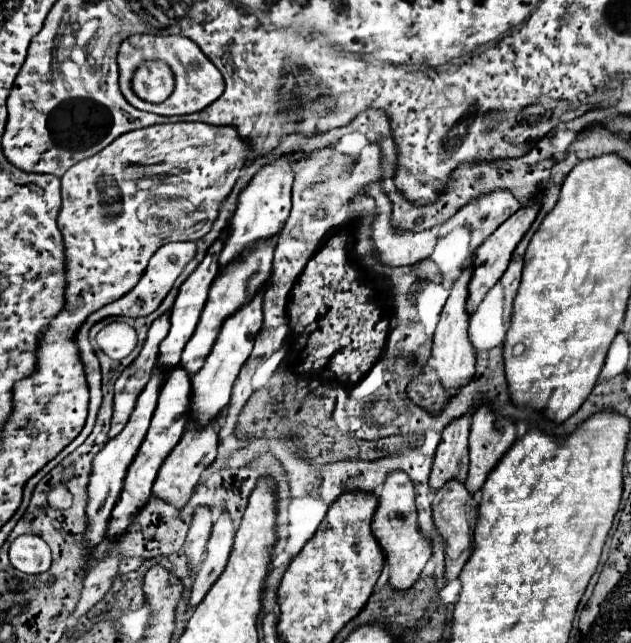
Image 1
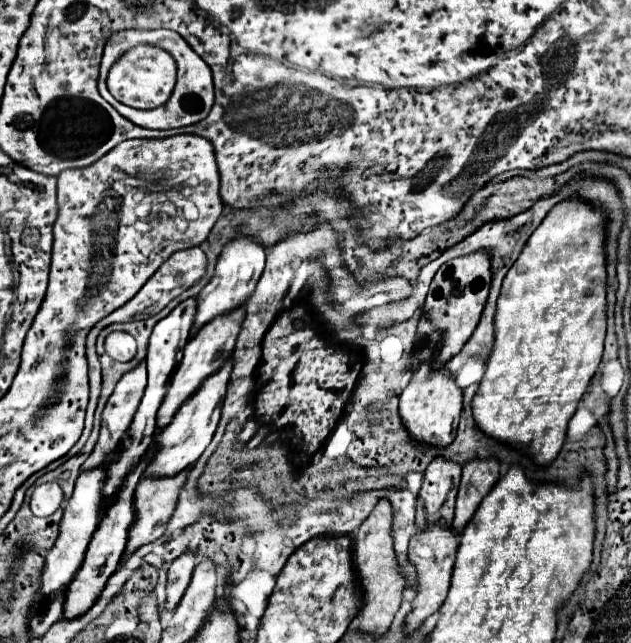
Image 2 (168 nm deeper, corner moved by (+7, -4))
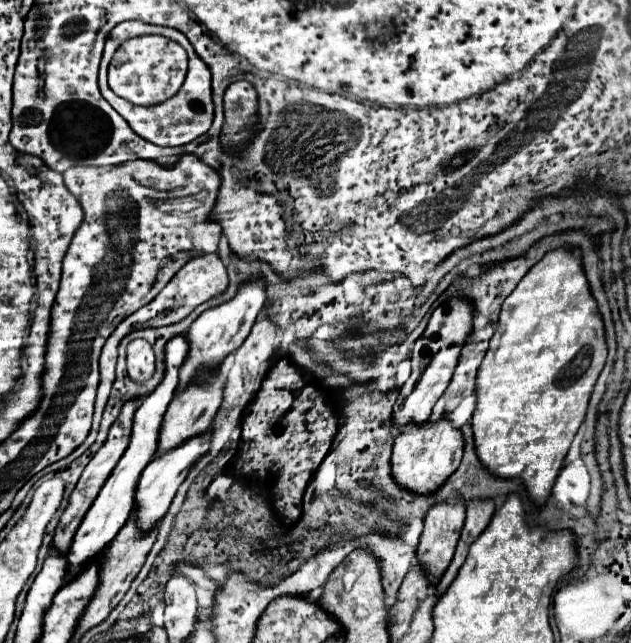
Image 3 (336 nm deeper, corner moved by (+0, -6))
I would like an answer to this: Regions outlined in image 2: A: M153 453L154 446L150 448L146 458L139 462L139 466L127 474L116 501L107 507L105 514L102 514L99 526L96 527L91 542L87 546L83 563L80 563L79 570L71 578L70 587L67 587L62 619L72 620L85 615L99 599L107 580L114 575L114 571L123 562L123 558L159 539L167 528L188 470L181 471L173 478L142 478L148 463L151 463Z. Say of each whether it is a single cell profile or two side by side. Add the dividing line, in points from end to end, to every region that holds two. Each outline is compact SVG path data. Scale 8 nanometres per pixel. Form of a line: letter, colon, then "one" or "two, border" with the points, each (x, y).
A: two, border (141, 477), (131, 494), (134, 518), (126, 534), (126, 543), (122, 553), (125, 556)

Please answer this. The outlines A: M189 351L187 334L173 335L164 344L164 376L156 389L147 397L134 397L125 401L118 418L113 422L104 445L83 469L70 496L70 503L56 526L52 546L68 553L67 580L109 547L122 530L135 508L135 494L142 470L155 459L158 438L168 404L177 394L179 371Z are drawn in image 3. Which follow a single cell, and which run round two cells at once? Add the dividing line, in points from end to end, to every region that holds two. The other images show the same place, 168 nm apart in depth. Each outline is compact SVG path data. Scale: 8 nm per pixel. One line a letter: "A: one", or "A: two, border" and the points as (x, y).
A: two, border (143, 398), (133, 415), (127, 446), (81, 519), (73, 534), (69, 550)

